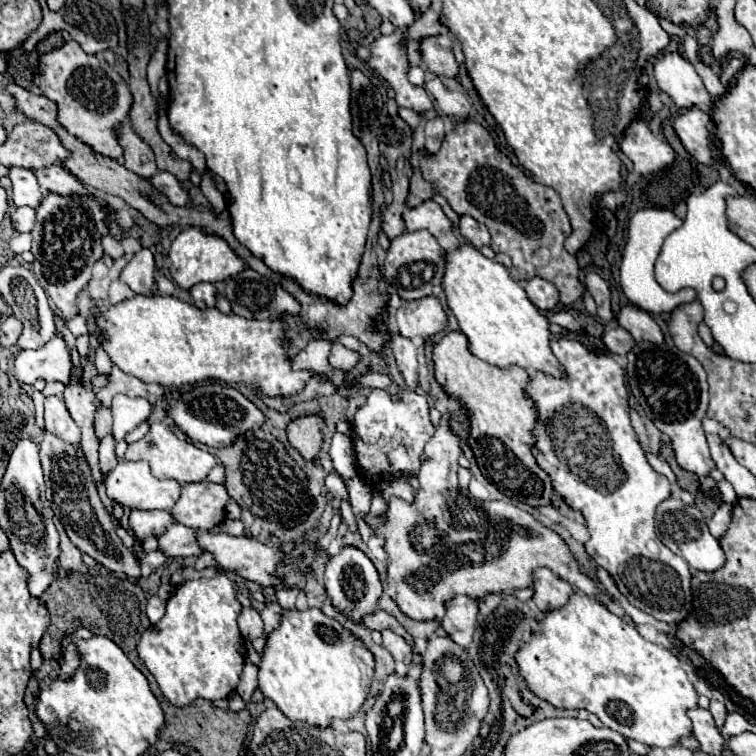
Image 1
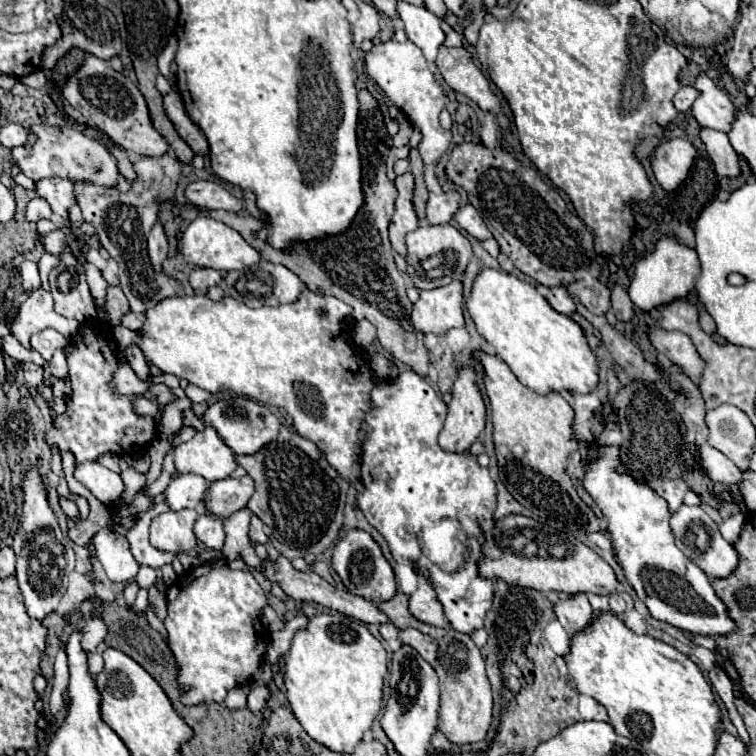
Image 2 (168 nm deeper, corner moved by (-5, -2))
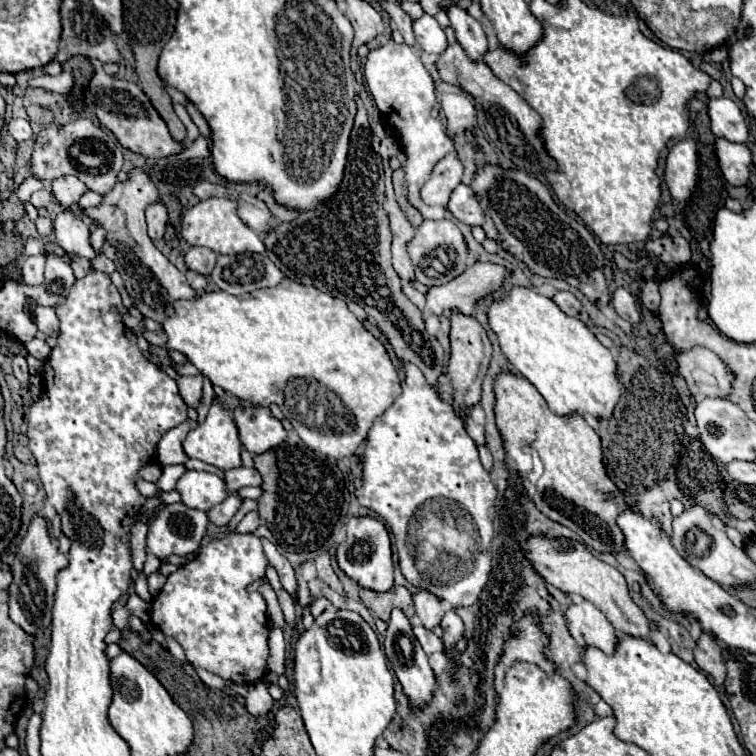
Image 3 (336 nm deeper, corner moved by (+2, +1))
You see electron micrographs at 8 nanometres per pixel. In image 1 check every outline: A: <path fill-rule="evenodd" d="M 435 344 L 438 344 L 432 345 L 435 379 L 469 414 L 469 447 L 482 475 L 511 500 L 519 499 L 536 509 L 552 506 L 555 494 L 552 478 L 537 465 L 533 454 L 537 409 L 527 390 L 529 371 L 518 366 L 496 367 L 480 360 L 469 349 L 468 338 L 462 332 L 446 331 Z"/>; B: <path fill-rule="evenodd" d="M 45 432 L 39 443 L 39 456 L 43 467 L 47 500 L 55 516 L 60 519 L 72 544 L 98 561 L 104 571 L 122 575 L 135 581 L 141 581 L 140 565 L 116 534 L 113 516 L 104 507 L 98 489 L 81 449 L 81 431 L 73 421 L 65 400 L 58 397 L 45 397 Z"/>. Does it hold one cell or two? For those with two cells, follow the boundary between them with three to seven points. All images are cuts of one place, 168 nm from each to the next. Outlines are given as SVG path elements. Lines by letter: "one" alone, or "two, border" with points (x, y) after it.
A: one
B: two, border (45, 432), (51, 432), (65, 442), (80, 448)

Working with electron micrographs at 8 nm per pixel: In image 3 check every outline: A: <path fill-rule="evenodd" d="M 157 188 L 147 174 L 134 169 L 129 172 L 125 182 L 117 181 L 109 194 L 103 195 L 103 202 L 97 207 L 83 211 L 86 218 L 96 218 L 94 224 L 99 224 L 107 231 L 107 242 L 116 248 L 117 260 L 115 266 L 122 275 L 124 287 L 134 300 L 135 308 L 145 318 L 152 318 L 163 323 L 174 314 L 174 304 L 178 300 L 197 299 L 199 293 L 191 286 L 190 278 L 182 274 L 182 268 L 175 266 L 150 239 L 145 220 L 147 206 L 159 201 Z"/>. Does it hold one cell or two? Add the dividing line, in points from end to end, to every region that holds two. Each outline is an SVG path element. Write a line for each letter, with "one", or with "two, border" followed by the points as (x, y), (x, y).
A: one

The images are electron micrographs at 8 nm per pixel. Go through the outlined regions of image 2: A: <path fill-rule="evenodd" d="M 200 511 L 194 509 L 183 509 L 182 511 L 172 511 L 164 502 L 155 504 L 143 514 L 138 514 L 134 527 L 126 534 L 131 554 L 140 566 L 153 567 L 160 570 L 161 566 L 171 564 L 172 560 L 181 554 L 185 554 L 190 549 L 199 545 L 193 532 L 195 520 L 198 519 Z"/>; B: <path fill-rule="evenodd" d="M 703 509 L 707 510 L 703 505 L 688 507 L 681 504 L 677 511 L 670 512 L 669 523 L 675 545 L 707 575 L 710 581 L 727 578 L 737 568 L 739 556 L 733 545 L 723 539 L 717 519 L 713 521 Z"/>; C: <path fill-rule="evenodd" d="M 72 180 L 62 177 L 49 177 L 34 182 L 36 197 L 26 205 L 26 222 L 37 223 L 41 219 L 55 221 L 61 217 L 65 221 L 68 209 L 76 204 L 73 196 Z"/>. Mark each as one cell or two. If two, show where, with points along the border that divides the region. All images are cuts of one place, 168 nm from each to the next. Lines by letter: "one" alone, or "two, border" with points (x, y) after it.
A: two, border (169, 510), (157, 514), (150, 521), (149, 541), (157, 549), (170, 551), (176, 555)
B: one
C: two, border (36, 197), (42, 198), (47, 203), (55, 218)

